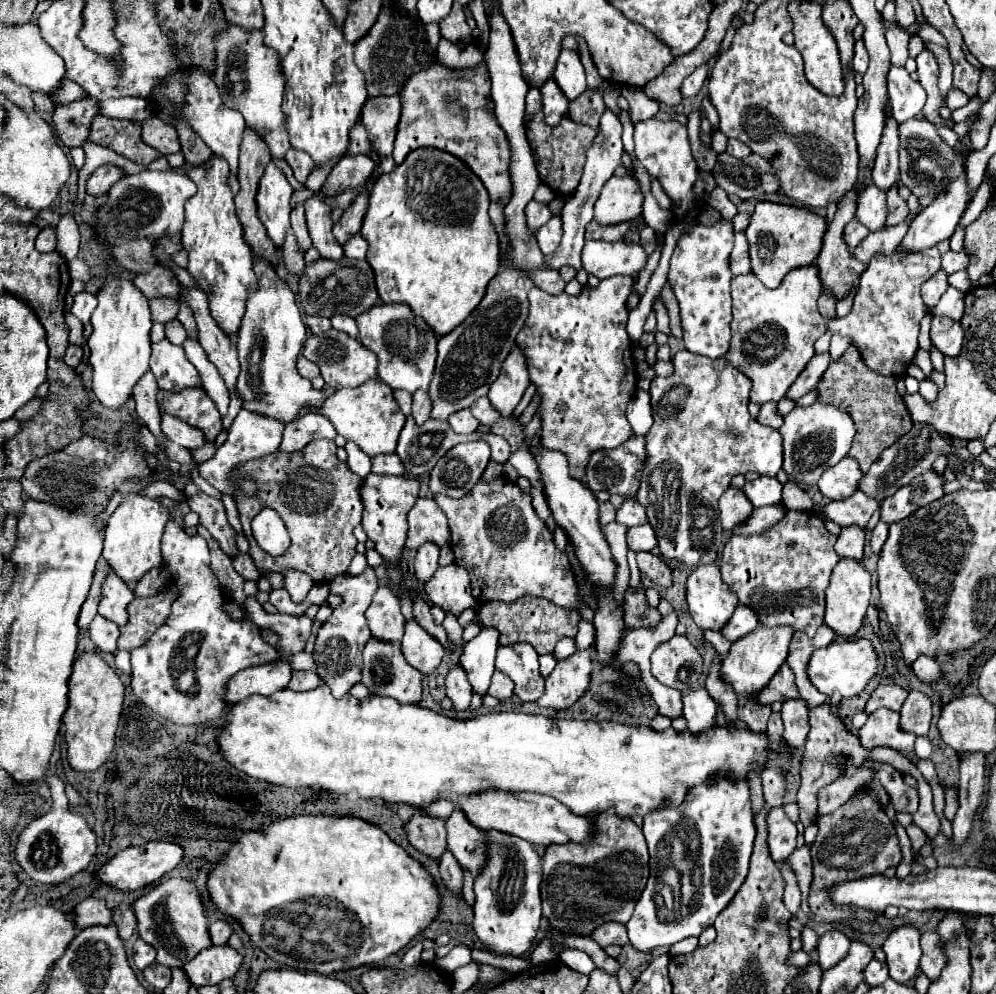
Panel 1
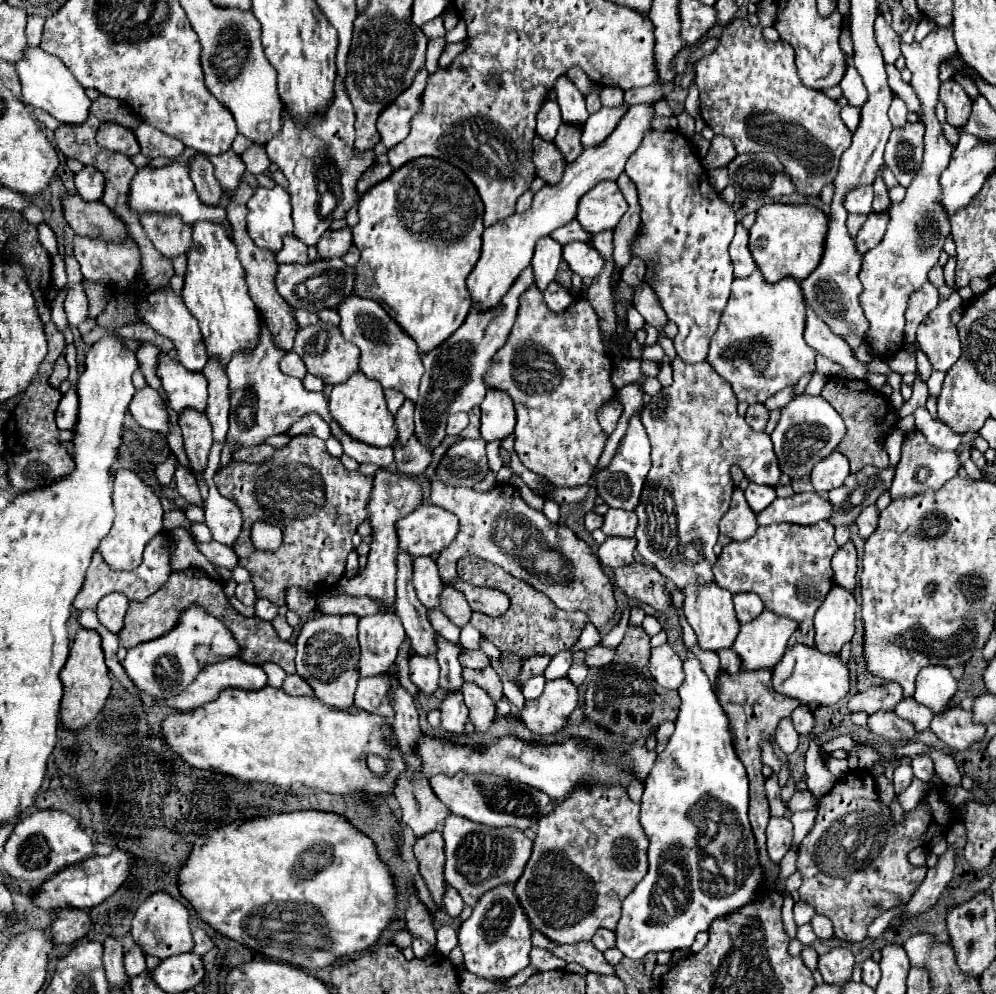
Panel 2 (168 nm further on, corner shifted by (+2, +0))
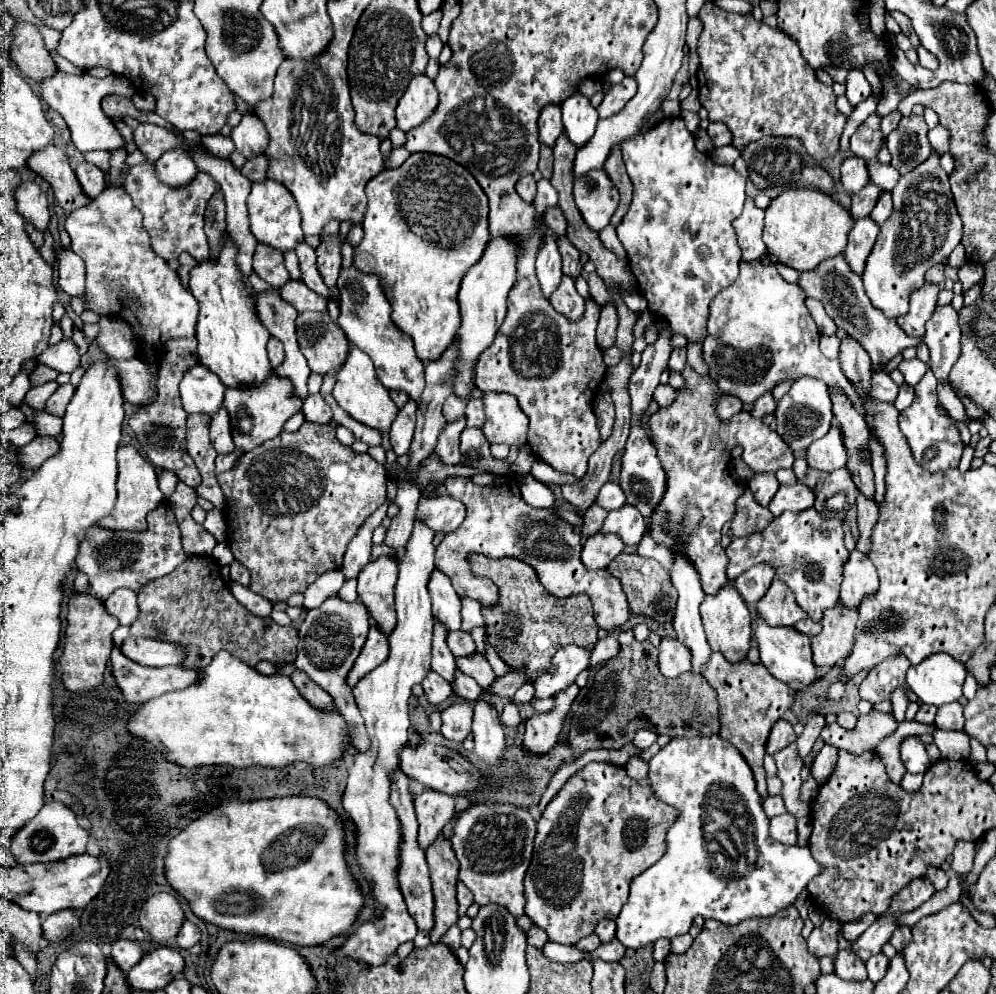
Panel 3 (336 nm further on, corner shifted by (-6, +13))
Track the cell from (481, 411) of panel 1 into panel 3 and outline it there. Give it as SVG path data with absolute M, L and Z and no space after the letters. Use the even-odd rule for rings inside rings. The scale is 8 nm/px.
M470 399L466 407L466 425L468 427L482 427L484 425L484 403L482 399Z

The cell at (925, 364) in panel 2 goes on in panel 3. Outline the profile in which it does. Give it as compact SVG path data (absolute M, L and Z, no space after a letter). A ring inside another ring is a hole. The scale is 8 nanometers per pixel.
M928 369L926 375L920 379L920 383L914 387L914 403L900 413L900 429L910 445L912 457L916 459L918 465L922 465L926 471L946 471L950 467L958 467L960 463L960 455L964 451L960 433L954 425L954 421L940 413L940 401L936 397L936 377L934 373Z

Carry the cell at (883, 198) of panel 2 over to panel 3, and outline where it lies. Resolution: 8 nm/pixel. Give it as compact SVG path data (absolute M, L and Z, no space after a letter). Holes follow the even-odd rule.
M884 191L884 193L882 193L882 197L878 199L876 207L872 209L870 217L872 217L872 221L876 221L878 225L882 225L882 223L888 219L888 215L890 215L890 213L892 213L892 197L890 197L890 193L888 193L888 191Z

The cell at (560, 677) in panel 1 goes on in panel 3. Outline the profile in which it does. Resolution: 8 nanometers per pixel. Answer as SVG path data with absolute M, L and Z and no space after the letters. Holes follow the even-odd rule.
M570 685L566 691L558 693L554 697L556 707L548 713L534 713L526 723L524 739L522 739L522 749L534 755L546 755L558 741L558 735L562 731L564 717L572 705L572 701L578 695L578 685Z

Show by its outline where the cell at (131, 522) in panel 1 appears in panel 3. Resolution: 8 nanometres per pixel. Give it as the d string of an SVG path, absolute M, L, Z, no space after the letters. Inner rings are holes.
M122 445L118 447L118 497L112 513L104 519L100 519L100 525L106 529L126 529L126 531L144 531L146 529L146 515L148 511L156 509L160 501L164 499L162 491L158 489L158 477L150 461L146 461L136 447L132 445Z

